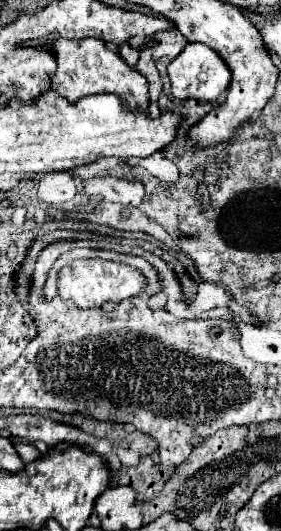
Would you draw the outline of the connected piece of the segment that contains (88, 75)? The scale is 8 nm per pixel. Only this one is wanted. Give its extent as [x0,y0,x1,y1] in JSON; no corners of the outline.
[27,35,149,109]

